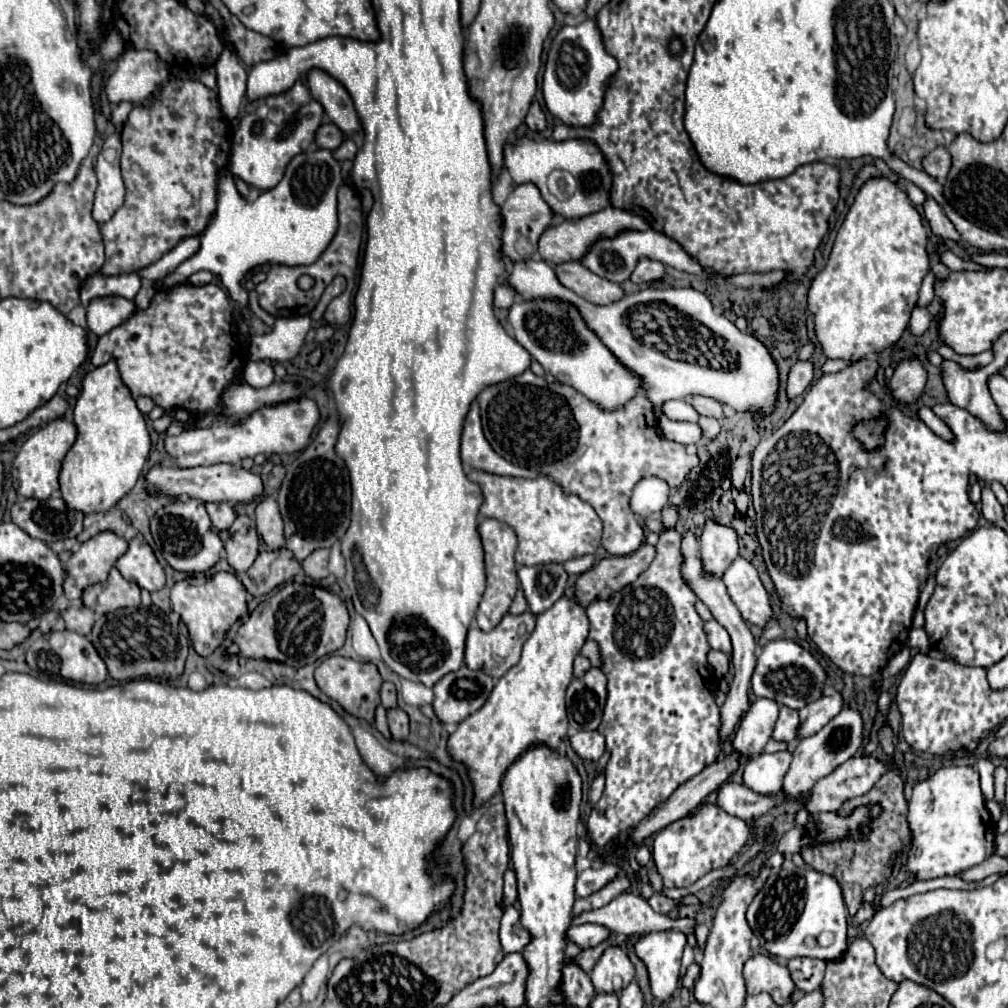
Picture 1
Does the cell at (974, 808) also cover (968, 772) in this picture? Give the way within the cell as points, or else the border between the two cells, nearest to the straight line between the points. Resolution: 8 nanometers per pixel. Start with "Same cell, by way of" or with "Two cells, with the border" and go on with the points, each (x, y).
Same cell, by way of (960, 787)

